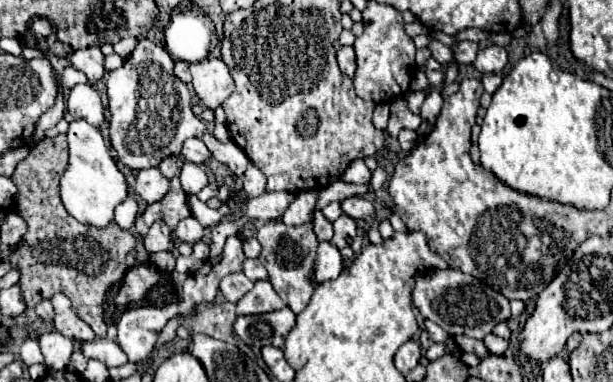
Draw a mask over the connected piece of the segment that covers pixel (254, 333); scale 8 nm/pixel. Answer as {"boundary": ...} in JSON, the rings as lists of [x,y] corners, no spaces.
{"boundary":[[[283,307],[279,311],[263,313],[263,315],[249,315],[249,317],[237,317],[235,321],[235,333],[239,339],[243,339],[249,347],[283,347],[285,337],[295,327],[295,313],[289,307]]]}

